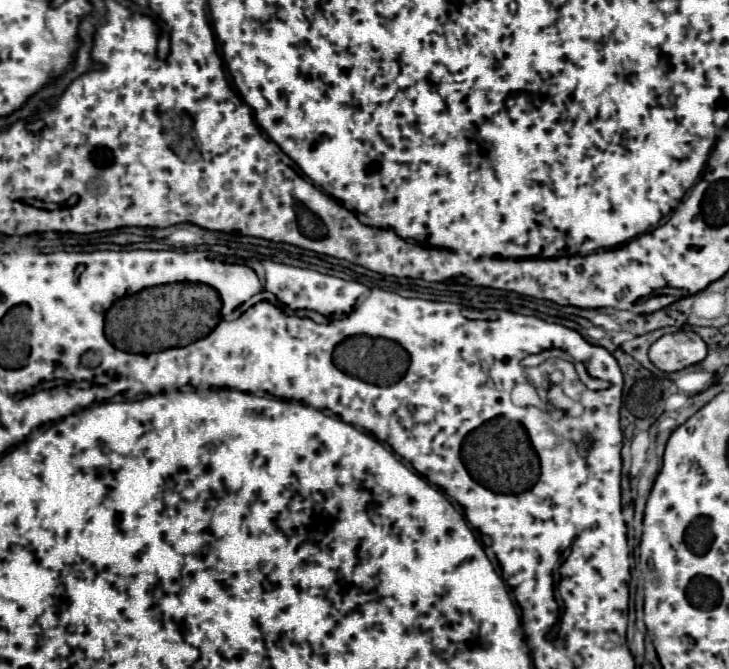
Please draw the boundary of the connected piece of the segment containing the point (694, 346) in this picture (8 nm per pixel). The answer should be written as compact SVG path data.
M672 332L658 338L650 348L650 360L664 372L676 372L706 358L706 342L696 332Z

